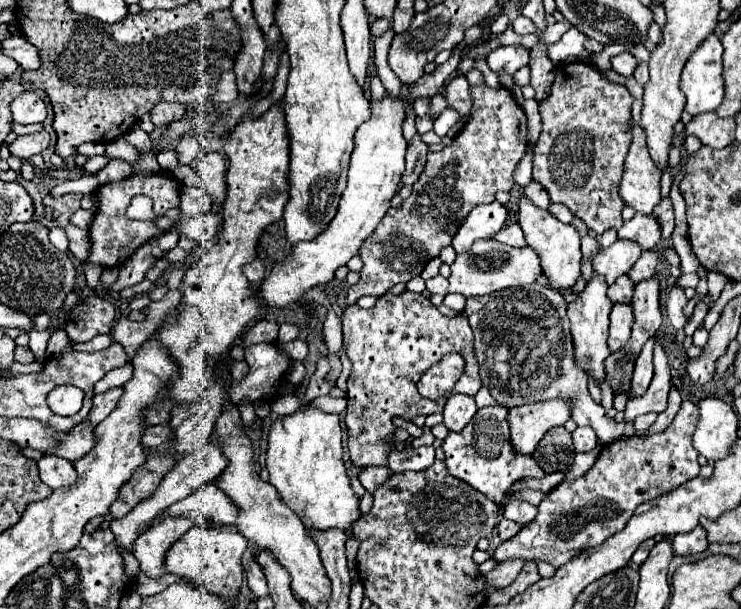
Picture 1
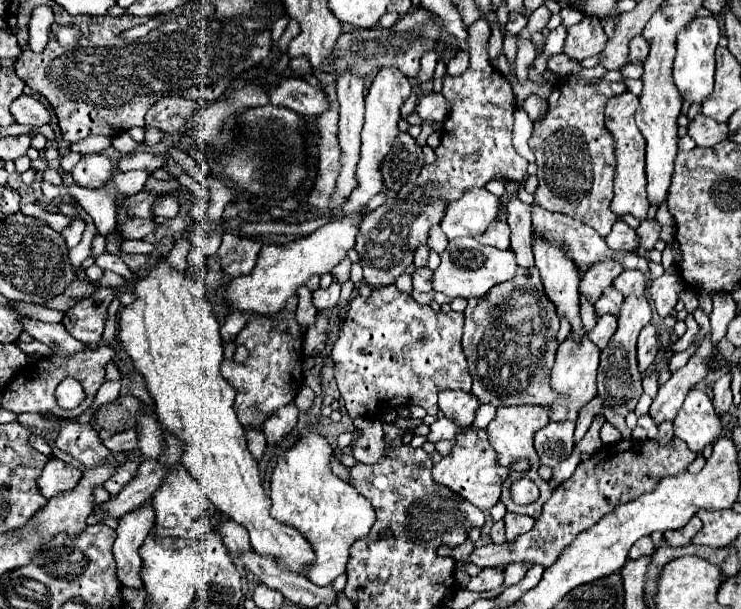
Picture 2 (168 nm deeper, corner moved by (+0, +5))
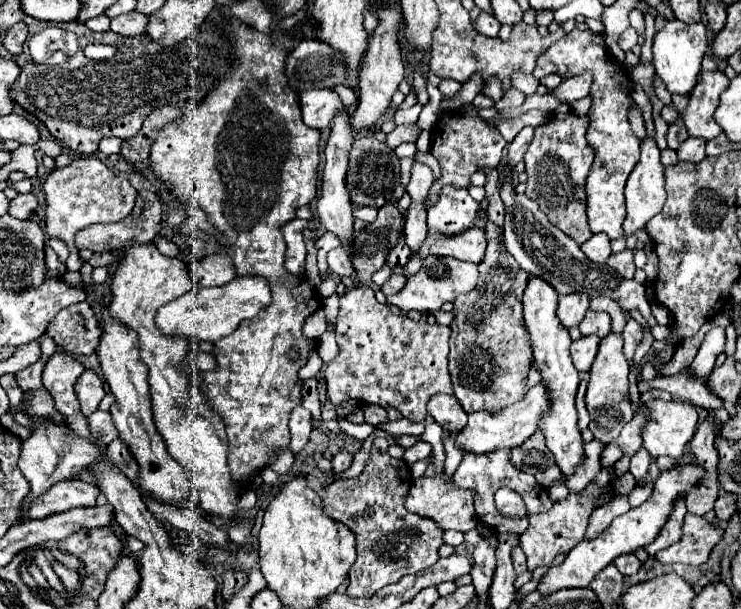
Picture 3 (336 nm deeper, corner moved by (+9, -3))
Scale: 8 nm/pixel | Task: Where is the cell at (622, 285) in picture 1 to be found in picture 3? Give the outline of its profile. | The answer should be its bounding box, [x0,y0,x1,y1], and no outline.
[580,311,610,337]

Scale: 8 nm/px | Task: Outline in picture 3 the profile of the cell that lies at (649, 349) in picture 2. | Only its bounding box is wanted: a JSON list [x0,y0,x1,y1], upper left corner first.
[622,317,644,361]

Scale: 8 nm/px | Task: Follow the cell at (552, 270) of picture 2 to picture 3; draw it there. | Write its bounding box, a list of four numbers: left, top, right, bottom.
[522,277,584,475]

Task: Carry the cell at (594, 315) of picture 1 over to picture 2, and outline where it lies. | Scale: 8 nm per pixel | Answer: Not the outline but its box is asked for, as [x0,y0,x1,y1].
[547,337,599,421]

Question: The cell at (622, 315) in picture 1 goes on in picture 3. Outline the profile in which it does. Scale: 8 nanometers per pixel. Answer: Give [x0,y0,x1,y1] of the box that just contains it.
[570,337,600,371]

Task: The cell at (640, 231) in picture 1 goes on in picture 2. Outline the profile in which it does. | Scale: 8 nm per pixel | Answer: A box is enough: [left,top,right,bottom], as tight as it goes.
[605,221,637,251]

